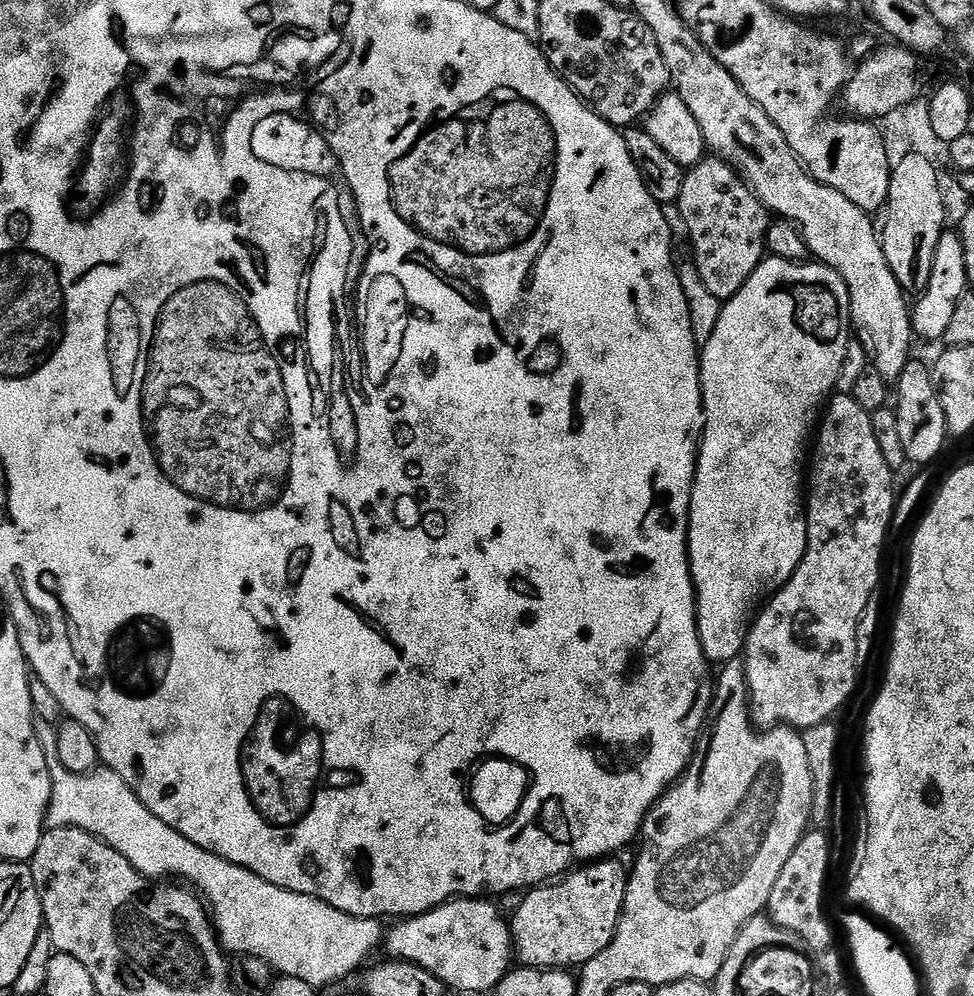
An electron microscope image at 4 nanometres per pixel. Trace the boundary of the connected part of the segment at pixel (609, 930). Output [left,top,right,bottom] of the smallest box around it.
[510,858,629,970]

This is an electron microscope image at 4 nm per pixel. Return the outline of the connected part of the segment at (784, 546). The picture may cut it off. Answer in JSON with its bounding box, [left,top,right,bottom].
[688,255,852,666]

